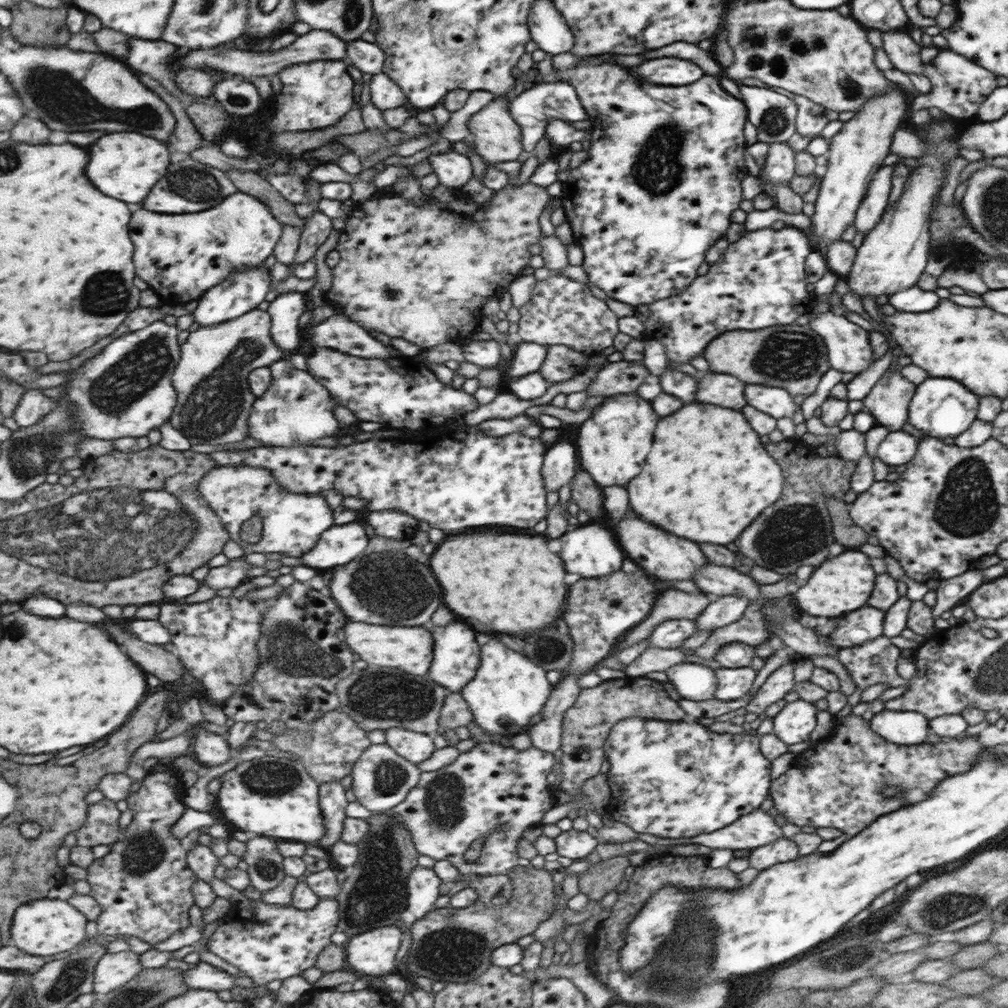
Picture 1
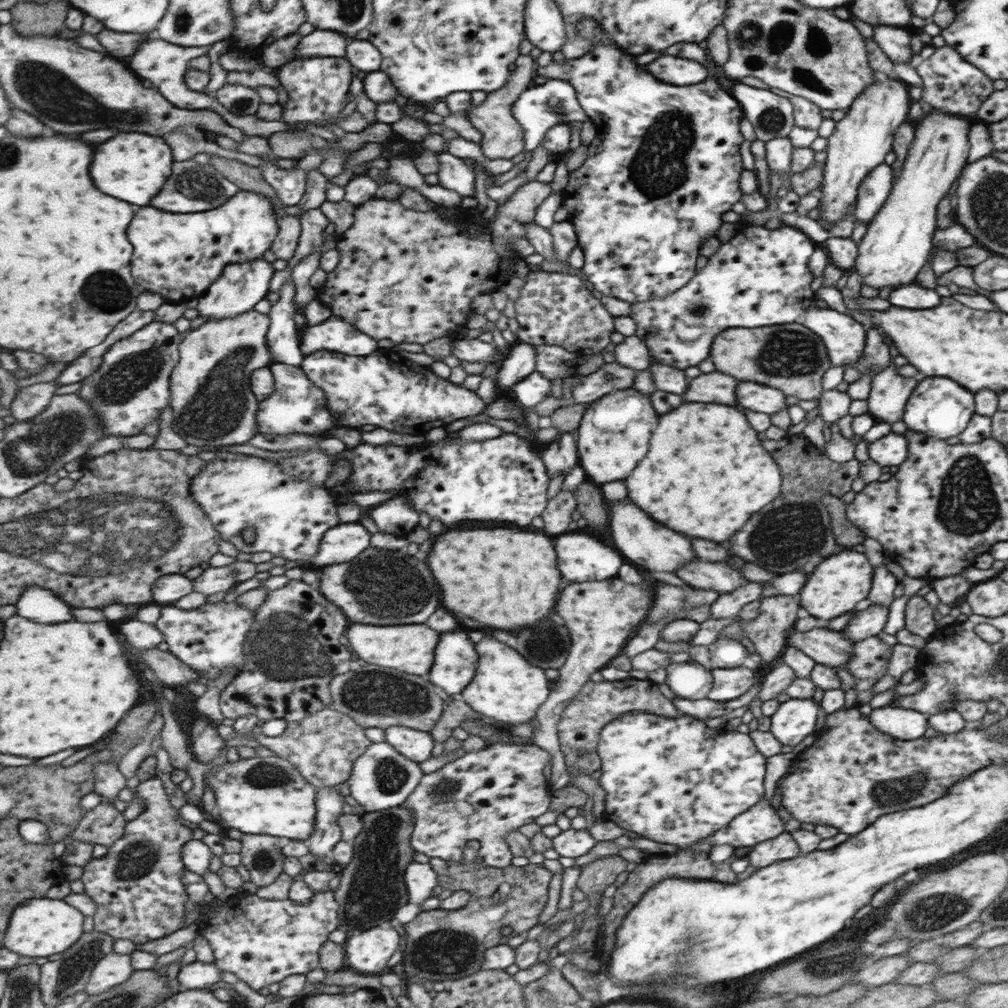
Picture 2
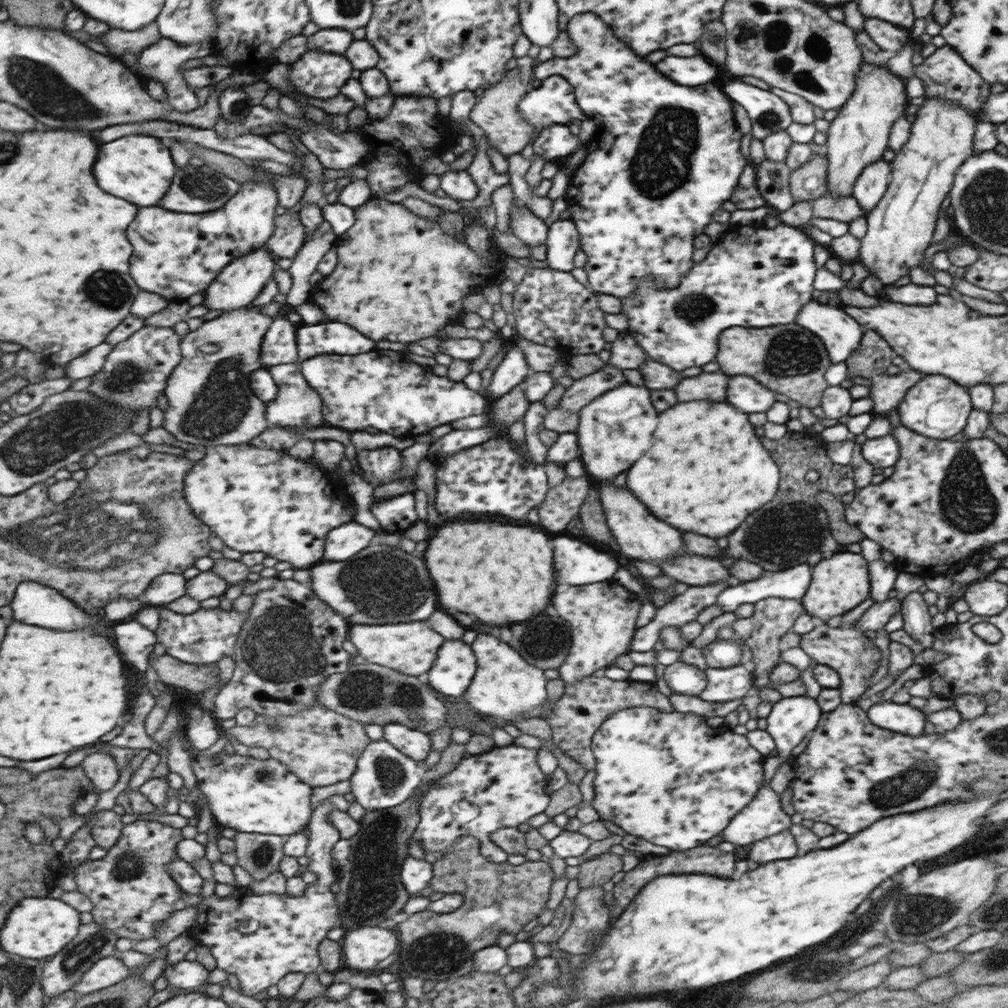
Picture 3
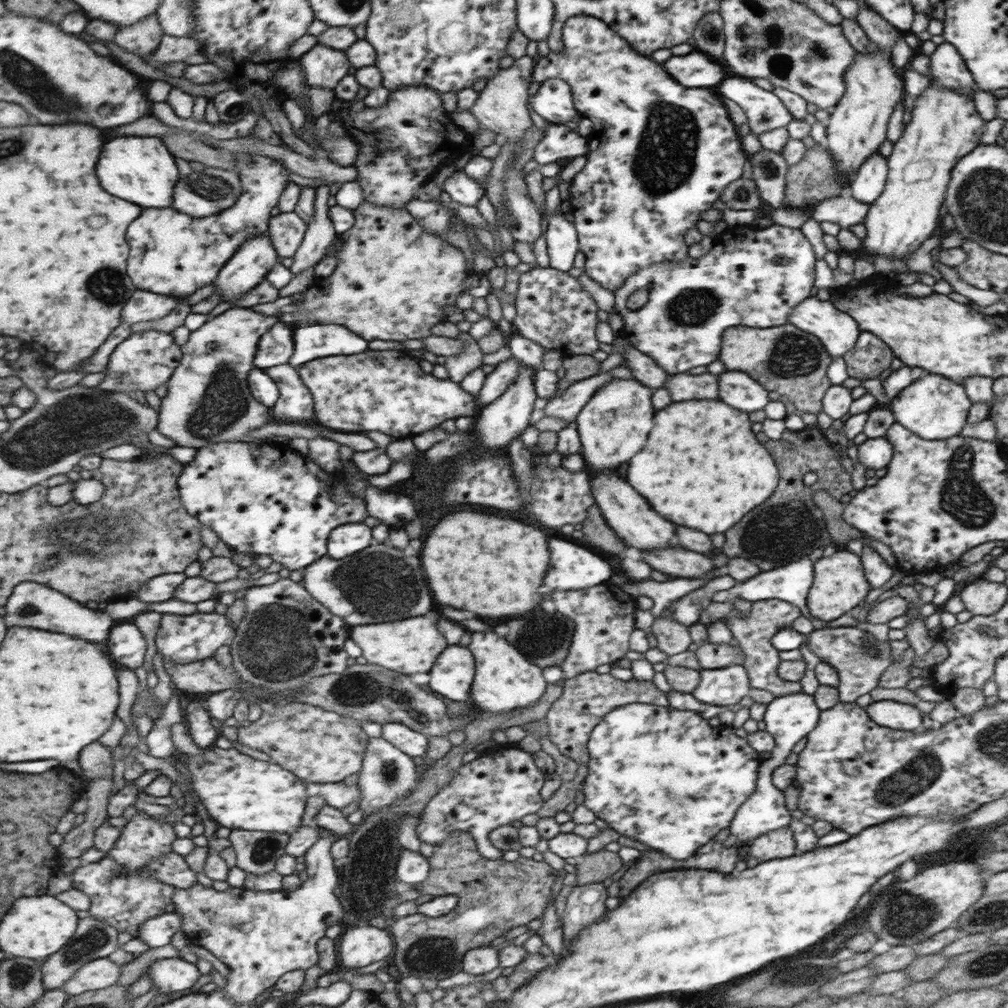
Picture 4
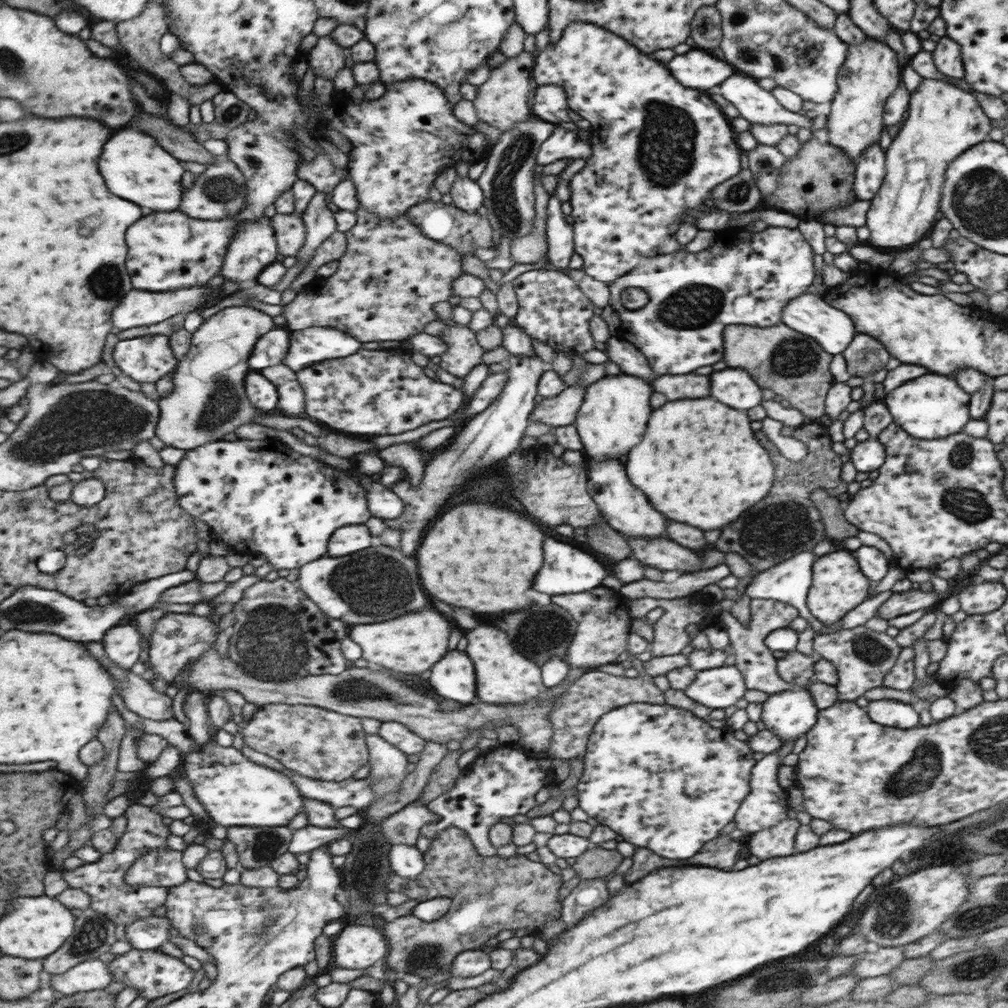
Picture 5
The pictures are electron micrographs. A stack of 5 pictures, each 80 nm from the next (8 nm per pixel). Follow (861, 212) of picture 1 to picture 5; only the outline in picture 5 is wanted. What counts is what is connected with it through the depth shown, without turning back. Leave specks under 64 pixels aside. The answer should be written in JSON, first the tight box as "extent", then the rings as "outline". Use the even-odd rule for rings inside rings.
{"extent":[853,143,884,201],"outline":[[[878,143],[862,150],[854,163],[853,189],[857,200],[870,201],[880,187],[884,171],[884,152]]]}

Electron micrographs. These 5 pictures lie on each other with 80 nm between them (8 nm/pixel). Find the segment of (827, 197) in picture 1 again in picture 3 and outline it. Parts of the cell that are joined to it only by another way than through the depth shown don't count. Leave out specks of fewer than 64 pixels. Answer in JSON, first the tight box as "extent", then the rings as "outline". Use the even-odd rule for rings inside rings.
{"extent":[826,62,905,197],"outline":[[[863,62],[858,70],[854,90],[839,108],[837,116],[829,122],[826,130],[826,159],[828,160],[827,197],[849,196],[854,182],[867,165],[881,159],[888,143],[888,132],[897,118],[905,114],[905,90],[903,82],[891,76],[887,69]]]}

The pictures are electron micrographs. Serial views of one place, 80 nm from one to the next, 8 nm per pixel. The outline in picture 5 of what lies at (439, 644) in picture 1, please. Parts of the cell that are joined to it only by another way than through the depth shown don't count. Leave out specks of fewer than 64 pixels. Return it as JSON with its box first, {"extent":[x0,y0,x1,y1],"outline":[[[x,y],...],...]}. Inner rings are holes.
{"extent":[429,650,475,705],"outline":[[[453,650],[443,662],[439,662],[439,666],[435,666],[435,670],[429,672],[429,682],[439,696],[465,705],[473,703],[475,674],[471,660],[463,652]]]}

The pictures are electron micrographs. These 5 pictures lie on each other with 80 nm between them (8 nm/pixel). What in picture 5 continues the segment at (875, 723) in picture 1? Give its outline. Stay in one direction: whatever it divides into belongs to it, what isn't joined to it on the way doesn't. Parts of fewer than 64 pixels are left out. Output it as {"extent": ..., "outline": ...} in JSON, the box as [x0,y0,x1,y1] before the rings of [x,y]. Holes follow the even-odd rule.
{"extent":[863,699,918,729],"outline":[[[892,699],[873,700],[863,708],[876,723],[900,729],[917,726],[918,713],[910,704]]]}

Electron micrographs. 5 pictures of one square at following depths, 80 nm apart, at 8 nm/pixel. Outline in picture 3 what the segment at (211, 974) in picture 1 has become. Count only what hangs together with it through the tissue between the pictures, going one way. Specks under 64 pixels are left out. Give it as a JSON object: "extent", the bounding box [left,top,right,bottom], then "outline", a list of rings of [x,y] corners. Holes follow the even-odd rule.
{"extent":[162,960,209,989],"outline":[[[182,960],[179,963],[166,964],[162,976],[166,979],[168,986],[173,989],[199,989],[208,985],[209,973],[203,964],[199,962],[187,962]]]}

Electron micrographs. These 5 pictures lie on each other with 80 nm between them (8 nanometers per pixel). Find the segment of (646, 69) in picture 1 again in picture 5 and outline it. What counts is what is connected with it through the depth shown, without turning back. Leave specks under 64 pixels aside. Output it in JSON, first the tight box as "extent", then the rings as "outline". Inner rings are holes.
{"extent":[667,50,733,90],"outline":[[[691,50],[683,56],[675,56],[667,62],[671,66],[671,74],[683,82],[683,86],[691,86],[697,90],[707,90],[711,86],[717,86],[725,78],[733,74],[733,68],[705,52]]]}

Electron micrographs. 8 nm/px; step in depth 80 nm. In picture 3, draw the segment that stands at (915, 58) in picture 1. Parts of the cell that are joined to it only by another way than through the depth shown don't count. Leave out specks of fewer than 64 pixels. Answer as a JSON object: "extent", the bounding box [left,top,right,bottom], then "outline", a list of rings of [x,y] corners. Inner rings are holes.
{"extent":[863,18,911,56],"outline":[[[863,18],[863,29],[869,35],[869,39],[890,56],[897,54],[906,44],[909,45],[911,38],[906,30],[877,18]]]}

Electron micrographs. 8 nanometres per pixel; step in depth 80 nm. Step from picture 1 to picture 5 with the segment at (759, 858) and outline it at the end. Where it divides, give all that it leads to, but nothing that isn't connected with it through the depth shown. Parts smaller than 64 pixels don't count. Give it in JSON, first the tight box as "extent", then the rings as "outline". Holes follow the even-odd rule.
{"extent":[747,817,799,860],"outline":[[[785,817],[777,824],[751,834],[751,838],[747,842],[749,854],[753,854],[761,860],[789,856],[793,852],[793,836],[799,826],[797,819]]]}

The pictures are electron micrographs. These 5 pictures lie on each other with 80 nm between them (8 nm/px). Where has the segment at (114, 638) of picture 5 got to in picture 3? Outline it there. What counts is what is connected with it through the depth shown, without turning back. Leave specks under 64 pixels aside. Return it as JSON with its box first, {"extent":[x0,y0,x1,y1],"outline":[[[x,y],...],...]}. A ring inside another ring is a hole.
{"extent":[115,622,158,675],"outline":[[[125,622],[115,626],[115,644],[125,662],[135,666],[135,675],[142,675],[149,668],[149,654],[158,642],[156,631],[147,630],[139,622]]]}

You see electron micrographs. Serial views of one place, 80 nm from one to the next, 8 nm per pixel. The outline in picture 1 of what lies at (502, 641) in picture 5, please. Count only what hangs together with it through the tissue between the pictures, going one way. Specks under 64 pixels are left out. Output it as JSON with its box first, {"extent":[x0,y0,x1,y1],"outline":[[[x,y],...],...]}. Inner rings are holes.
{"extent":[460,640,552,738],"outline":[[[489,640],[483,644],[483,666],[479,666],[475,682],[471,682],[467,690],[462,689],[460,695],[481,730],[487,734],[511,738],[525,732],[529,718],[539,714],[552,688],[546,671],[540,666],[535,666],[525,656],[505,648],[501,642]]]}

